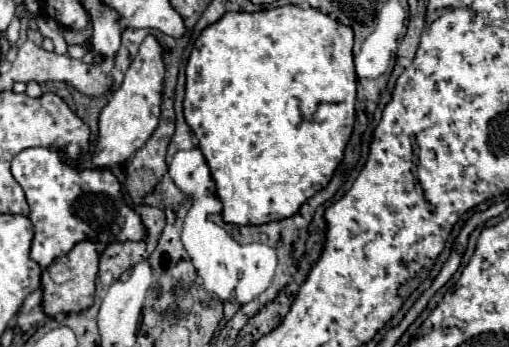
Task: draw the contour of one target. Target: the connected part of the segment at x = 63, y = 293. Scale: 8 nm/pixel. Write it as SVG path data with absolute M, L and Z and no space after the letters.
M91 240L77 242L69 254L59 258L59 262L63 262L71 270L71 278L67 282L63 282L63 284L53 282L49 278L49 272L43 272L43 278L41 278L43 308L49 316L55 316L59 312L65 312L65 314L81 312L93 304L93 296L95 296L95 278L97 278L97 266L99 266L99 252L97 252L95 242L91 242Z

